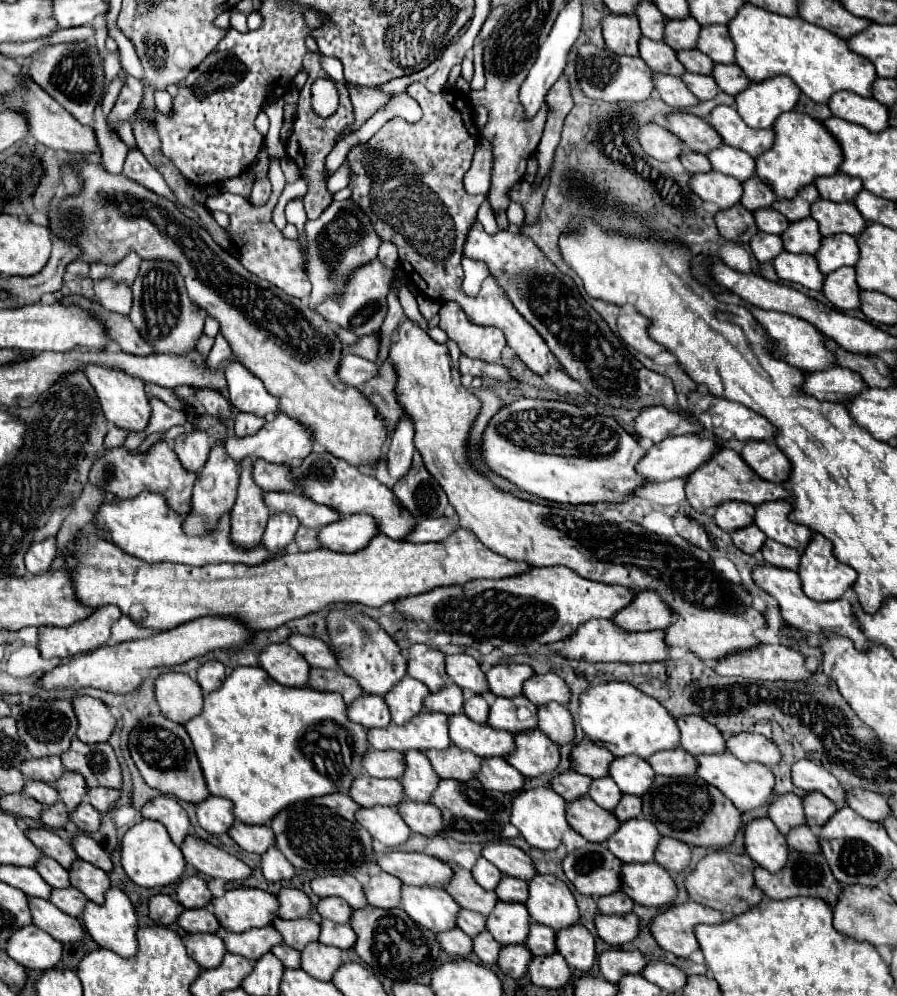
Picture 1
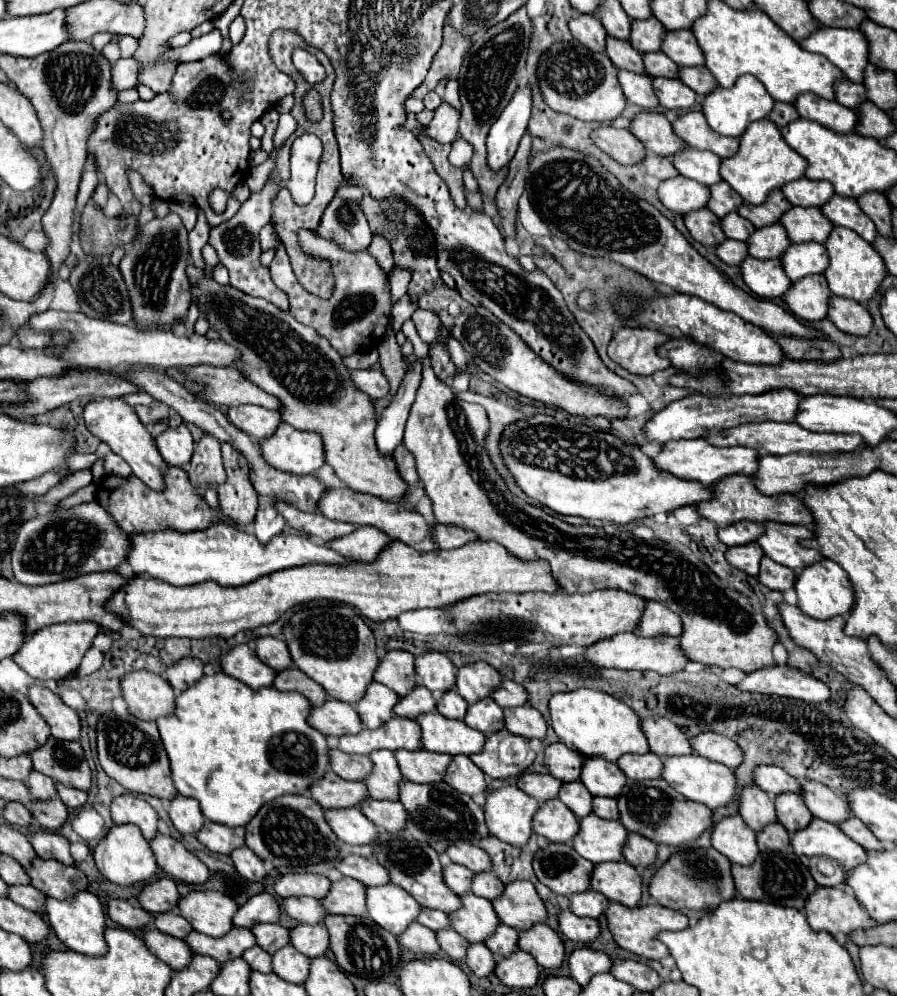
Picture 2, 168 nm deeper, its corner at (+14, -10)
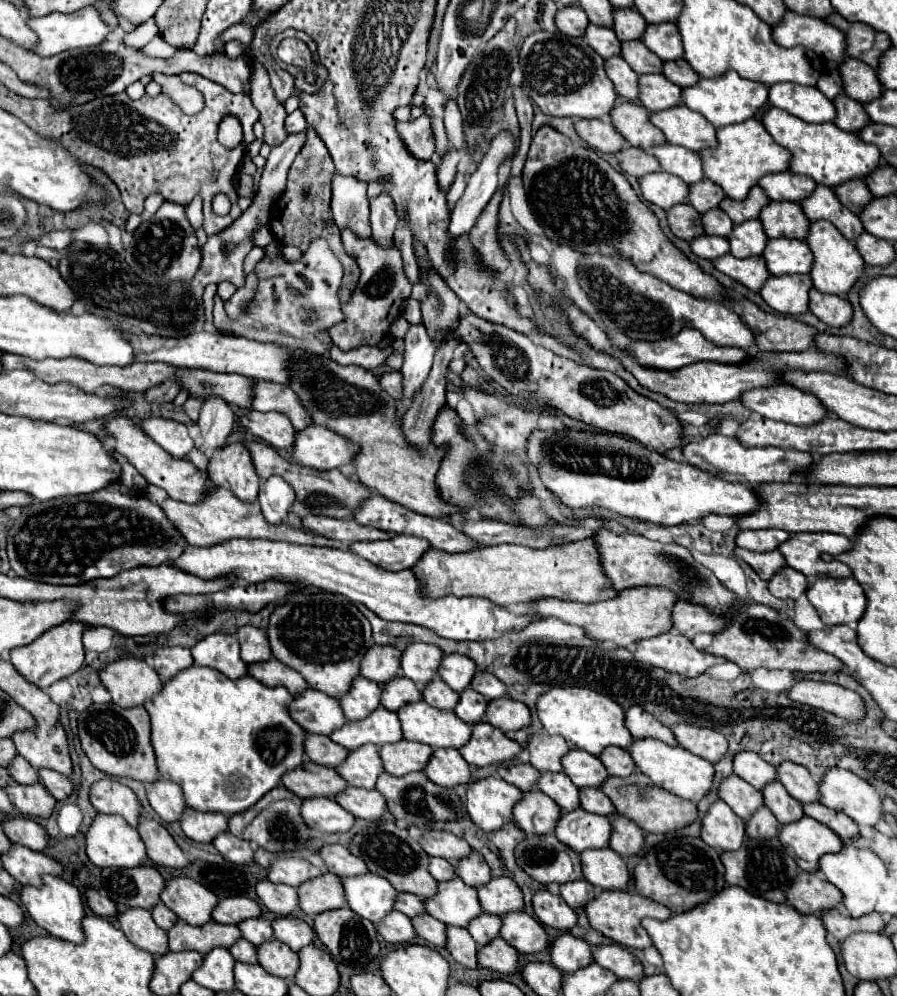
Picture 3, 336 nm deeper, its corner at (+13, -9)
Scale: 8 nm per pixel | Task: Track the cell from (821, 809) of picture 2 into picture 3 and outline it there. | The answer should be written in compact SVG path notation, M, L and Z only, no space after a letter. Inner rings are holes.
M781 761L777 767L777 781L785 787L785 791L805 803L805 801L817 801L817 779L811 777L811 773L793 761Z

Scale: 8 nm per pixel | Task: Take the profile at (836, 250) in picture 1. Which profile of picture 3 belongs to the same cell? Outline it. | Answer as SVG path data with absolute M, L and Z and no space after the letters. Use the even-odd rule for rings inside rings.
M767 239L765 253L761 255L767 263L771 275L791 275L791 273L807 273L813 263L813 253L803 241L797 239Z

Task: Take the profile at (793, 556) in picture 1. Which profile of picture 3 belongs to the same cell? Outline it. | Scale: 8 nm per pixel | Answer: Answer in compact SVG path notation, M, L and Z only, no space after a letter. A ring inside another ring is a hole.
M785 567L773 575L773 579L769 581L769 591L779 599L797 599L807 591L807 585L809 581L805 575L791 567Z

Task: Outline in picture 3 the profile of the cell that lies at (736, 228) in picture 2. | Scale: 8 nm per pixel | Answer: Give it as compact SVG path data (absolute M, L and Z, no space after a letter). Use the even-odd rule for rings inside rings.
M711 209L703 213L701 221L703 221L703 229L707 235L727 237L729 229L733 229L733 223L729 221L729 217L725 217L725 213L721 213L721 209Z

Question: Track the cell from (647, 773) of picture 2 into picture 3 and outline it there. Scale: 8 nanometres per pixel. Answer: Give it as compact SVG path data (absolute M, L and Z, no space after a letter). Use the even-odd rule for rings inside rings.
M605 747L599 755L599 761L605 765L607 773L611 777L627 777L635 771L635 765L633 765L633 759L629 757L629 753L621 747Z

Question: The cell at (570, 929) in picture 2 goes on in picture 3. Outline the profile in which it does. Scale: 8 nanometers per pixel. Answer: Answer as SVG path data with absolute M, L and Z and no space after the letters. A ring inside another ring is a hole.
M539 889L533 895L533 911L543 925L555 927L559 931L569 931L577 923L575 911L563 901L563 897L553 895L549 889Z

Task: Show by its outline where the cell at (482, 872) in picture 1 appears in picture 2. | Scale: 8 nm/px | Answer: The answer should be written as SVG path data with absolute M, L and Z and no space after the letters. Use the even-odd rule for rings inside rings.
M450 864L448 868L444 868L444 882L458 896L472 890L472 876L474 874L466 866L460 866L460 864Z

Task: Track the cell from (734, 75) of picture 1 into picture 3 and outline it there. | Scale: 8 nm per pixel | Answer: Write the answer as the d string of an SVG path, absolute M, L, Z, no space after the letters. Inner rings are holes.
M683 59L665 61L663 63L663 75L679 87L689 87L689 85L697 83L697 79L699 79L697 73L693 73L693 69L689 69L689 65L685 65Z

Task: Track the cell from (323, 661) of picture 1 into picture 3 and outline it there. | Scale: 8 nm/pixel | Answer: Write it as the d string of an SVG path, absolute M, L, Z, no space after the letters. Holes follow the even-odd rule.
M249 625L239 627L237 629L237 639L239 639L239 645L241 645L241 659L245 663L255 663L255 661L271 659L269 641L267 641L263 629L249 627Z

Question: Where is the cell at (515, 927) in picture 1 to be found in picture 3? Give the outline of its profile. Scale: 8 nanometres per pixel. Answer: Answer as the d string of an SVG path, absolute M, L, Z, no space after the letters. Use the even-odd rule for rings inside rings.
M461 879L441 881L437 883L437 893L433 897L423 899L425 911L443 921L445 925L465 927L477 913L481 913L481 905L477 901L475 887L465 885Z

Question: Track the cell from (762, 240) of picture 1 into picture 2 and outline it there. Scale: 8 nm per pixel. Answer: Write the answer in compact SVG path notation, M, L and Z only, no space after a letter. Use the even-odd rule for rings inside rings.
M726 240L716 248L716 254L720 256L722 262L730 266L740 266L742 260L748 256L748 244L738 240Z

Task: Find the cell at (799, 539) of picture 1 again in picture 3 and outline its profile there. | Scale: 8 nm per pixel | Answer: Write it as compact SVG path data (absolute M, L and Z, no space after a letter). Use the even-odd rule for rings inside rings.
M795 533L781 553L787 559L787 565L795 571L801 571L805 577L851 577L851 569L839 561L823 561L821 555L841 555L853 549L853 541L837 533Z

